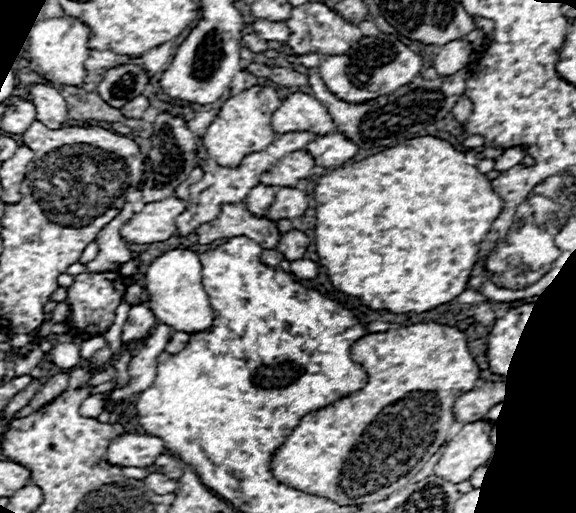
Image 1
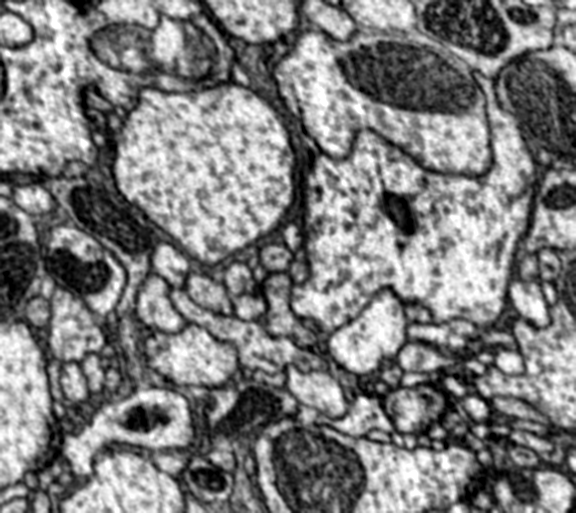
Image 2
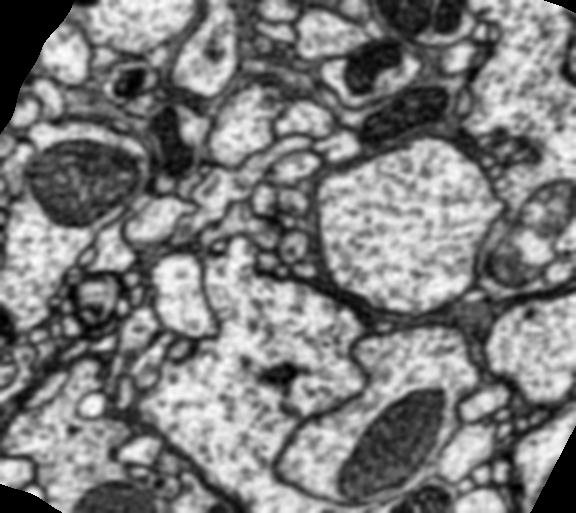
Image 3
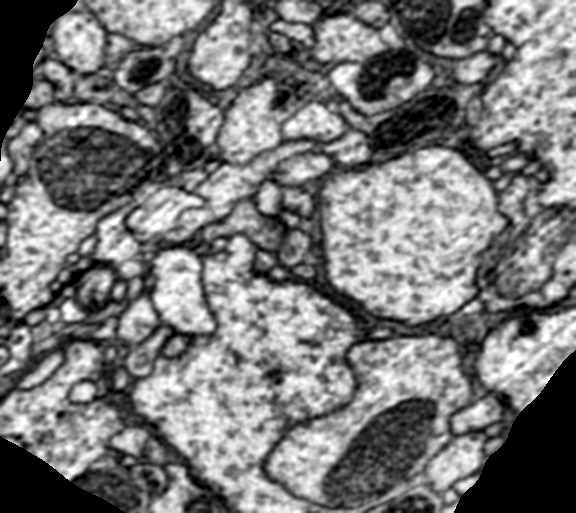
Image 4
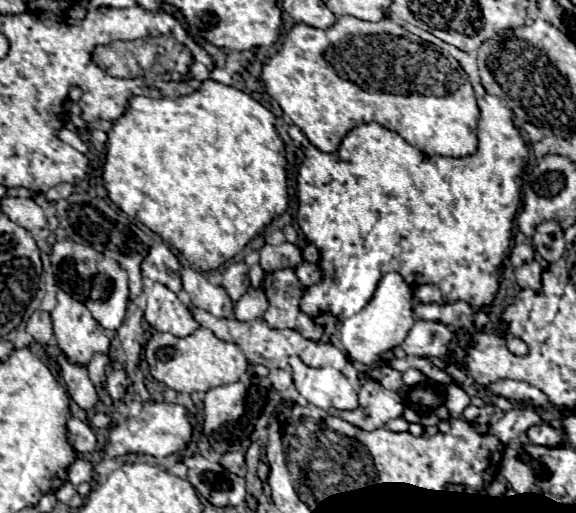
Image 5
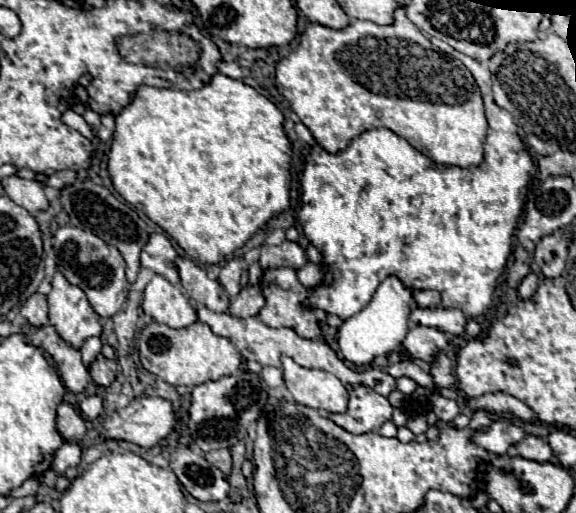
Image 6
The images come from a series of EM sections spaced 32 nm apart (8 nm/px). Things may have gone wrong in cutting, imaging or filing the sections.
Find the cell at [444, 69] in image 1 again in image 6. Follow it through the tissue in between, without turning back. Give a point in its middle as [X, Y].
[28, 194]

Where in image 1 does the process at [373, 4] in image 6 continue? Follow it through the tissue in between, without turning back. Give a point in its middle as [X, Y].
[468, 448]

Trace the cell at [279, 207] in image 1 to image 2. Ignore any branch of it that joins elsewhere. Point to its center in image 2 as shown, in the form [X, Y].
[238, 278]

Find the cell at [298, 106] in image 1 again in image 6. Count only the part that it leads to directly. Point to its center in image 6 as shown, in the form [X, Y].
[163, 302]

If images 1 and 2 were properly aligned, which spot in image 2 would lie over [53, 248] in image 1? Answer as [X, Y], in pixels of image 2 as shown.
[387, 470]

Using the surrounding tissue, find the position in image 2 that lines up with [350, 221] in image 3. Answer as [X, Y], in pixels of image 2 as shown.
[228, 218]

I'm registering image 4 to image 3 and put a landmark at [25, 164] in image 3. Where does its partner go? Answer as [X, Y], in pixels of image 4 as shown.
[32, 146]

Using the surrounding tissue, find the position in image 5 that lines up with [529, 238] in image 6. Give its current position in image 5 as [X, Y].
[527, 222]

